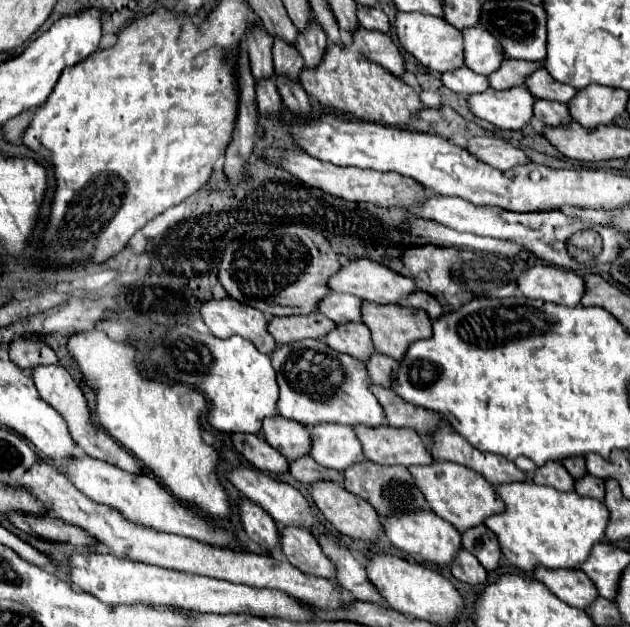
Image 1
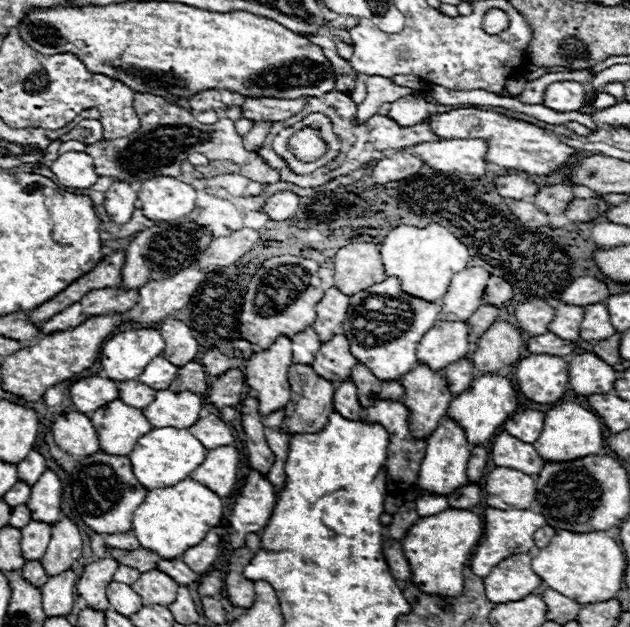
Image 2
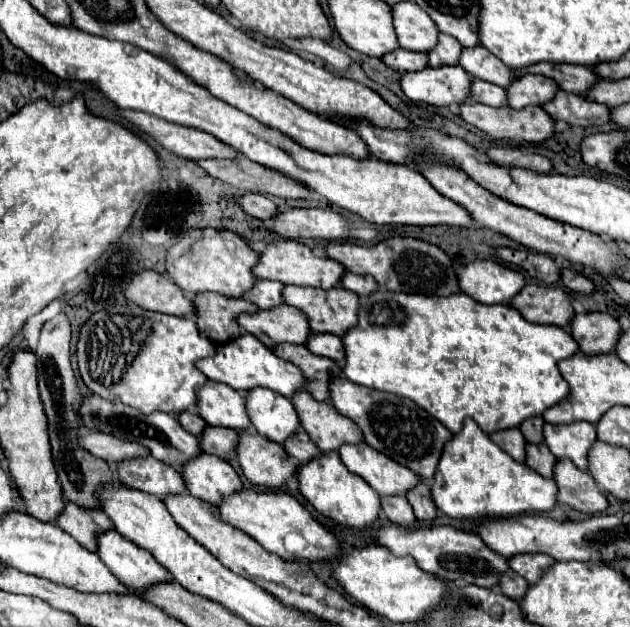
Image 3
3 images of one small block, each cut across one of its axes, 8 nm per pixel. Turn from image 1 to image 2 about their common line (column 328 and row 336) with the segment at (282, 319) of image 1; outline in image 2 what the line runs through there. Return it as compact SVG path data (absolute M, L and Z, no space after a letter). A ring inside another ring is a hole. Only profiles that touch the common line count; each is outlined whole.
M336 286L328 288L316 306L318 314L316 324L312 324L322 342L330 340L332 334L342 332L342 320L346 318L346 310L348 310L348 296L342 294Z

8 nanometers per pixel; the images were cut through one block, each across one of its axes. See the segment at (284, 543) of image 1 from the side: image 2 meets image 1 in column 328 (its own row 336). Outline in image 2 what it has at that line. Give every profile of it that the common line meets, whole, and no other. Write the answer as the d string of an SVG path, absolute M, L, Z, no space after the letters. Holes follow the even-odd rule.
M556 302L556 316L552 320L550 332L564 340L578 340L582 320L584 320L584 306Z

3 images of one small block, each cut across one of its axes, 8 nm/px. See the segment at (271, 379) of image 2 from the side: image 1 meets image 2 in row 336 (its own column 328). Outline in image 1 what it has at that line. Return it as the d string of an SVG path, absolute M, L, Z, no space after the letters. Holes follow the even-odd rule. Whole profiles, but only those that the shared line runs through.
M358 258L342 266L340 272L330 276L328 288L376 304L398 304L414 292L412 280L368 258Z

